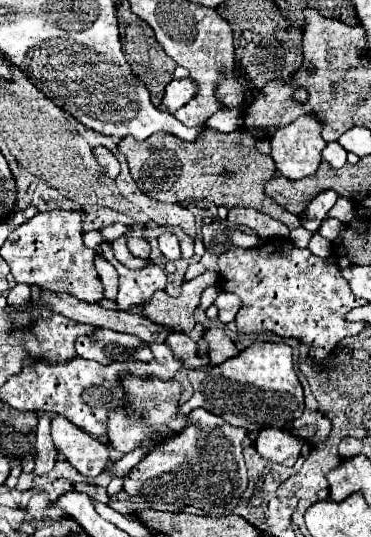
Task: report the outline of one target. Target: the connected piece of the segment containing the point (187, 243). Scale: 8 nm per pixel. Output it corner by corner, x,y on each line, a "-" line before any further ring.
167,225
167,231
173,233
173,235
177,235
179,245
181,245
181,255
183,255
183,257
191,257
191,255
193,255
193,243
195,243
195,241
193,241
181,227
169,227
169,225

